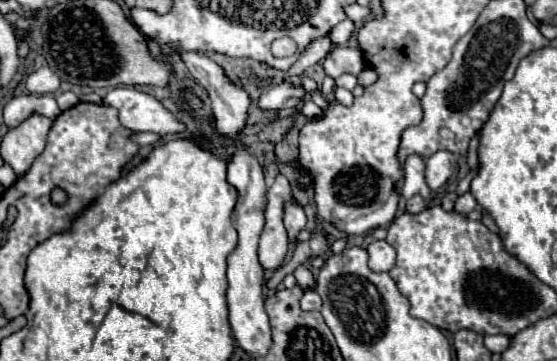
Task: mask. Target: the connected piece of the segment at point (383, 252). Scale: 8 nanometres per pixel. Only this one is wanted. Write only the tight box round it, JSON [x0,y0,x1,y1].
[368,241,396,271]

